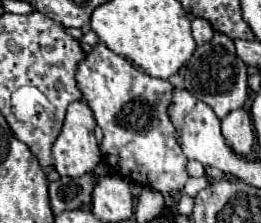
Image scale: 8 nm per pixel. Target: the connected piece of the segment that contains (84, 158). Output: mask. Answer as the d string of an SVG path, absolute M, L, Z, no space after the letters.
M83 101L71 103L65 125L53 143L53 159L59 175L81 177L99 165L101 151L93 129L95 119L89 105Z

